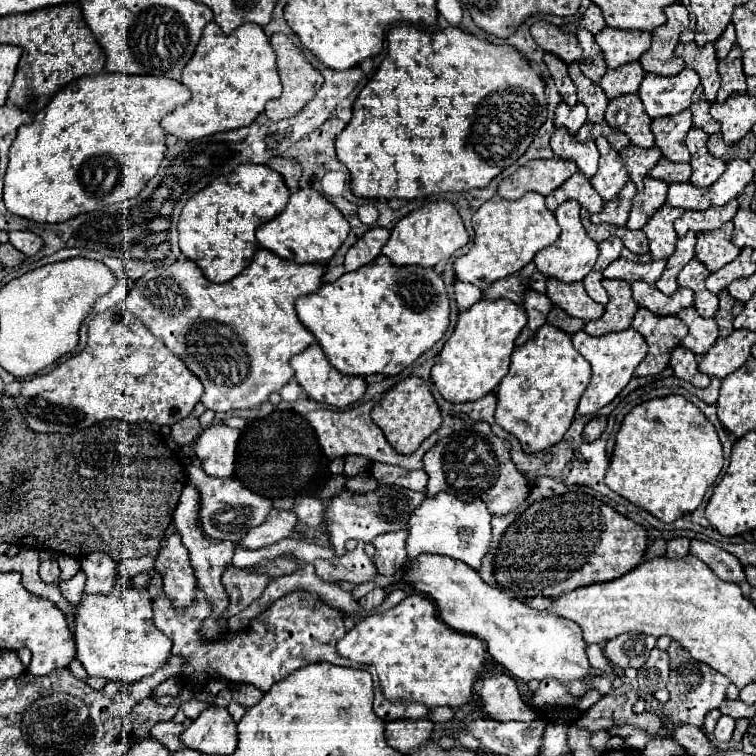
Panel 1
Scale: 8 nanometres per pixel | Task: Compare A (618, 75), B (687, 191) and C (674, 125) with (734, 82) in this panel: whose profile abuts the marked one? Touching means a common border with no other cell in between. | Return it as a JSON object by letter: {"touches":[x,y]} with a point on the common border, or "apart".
{"A":"apart","B":"apart","C":"apart"}

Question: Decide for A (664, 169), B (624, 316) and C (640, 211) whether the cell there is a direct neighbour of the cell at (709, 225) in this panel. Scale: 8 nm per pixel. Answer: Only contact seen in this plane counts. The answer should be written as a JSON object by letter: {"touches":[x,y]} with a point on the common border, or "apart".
{"A":"apart","B":"apart","C":"apart"}

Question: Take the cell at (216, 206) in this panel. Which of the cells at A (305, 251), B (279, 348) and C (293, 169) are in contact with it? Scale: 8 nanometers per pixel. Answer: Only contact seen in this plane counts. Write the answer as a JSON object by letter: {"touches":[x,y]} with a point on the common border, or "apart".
{"A":{"touches":[270,219]},"B":{"touches":[215,281]},"C":{"touches":[280,175]}}

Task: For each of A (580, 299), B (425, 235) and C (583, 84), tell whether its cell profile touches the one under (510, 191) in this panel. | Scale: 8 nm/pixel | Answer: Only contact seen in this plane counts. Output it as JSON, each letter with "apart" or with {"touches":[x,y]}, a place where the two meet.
{"A":"apart","B":"apart","C":"apart"}

